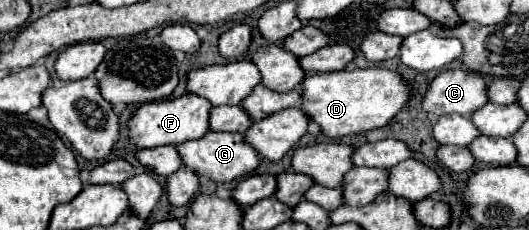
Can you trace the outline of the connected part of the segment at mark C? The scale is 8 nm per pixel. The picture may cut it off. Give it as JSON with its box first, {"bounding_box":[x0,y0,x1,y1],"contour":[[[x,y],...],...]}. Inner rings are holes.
{"bounding_box":[422,70,486,116],"contour":[[[446,70],[430,82],[422,108],[436,116],[472,116],[486,102],[486,80],[482,74],[466,70]]]}

